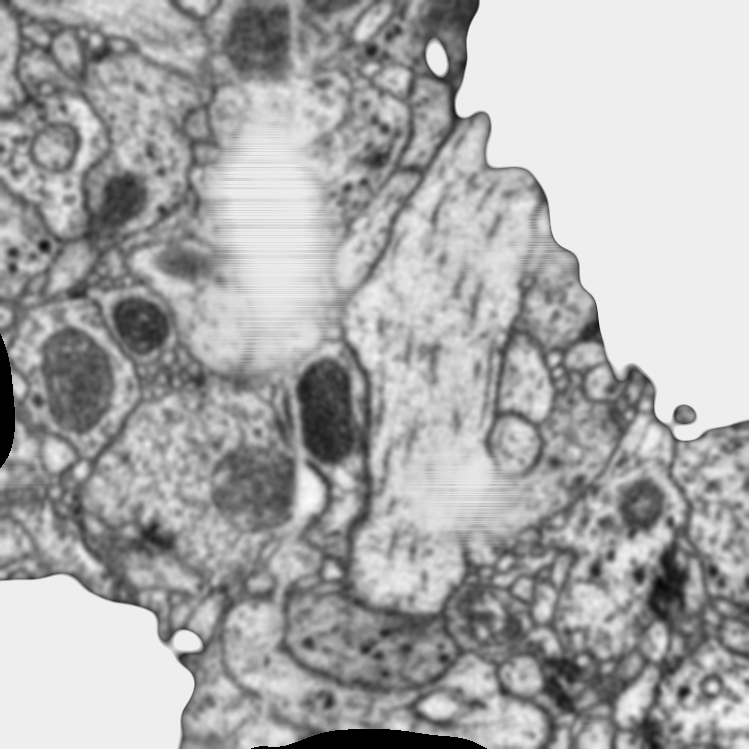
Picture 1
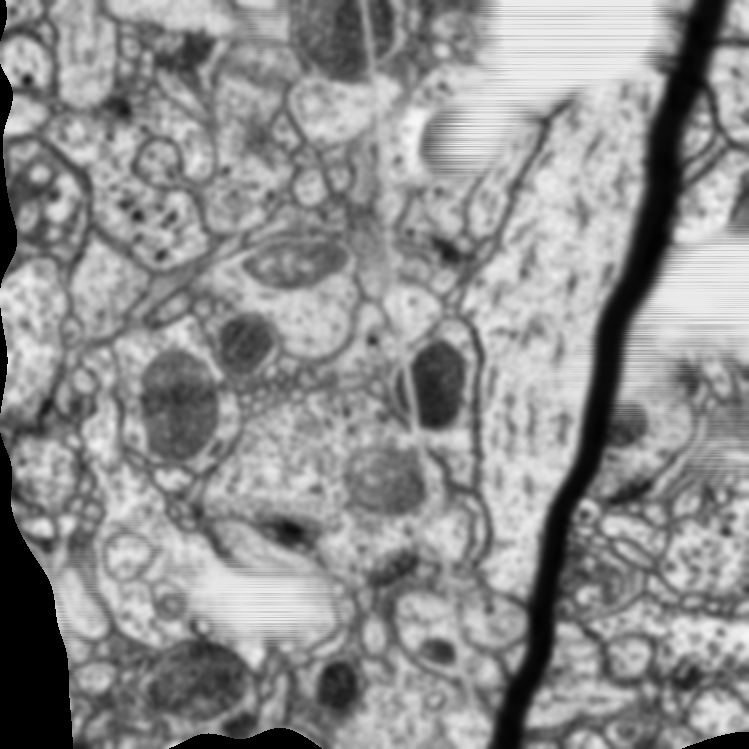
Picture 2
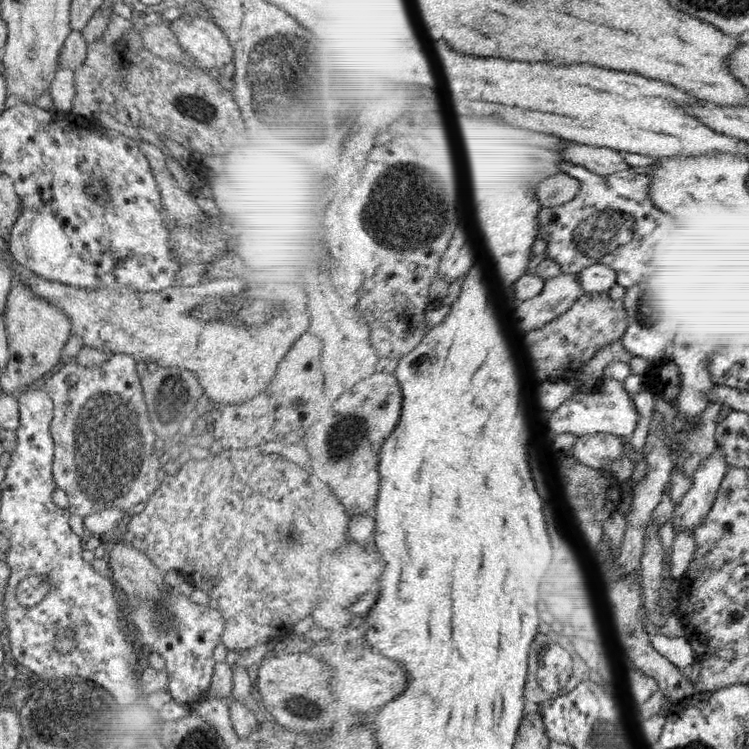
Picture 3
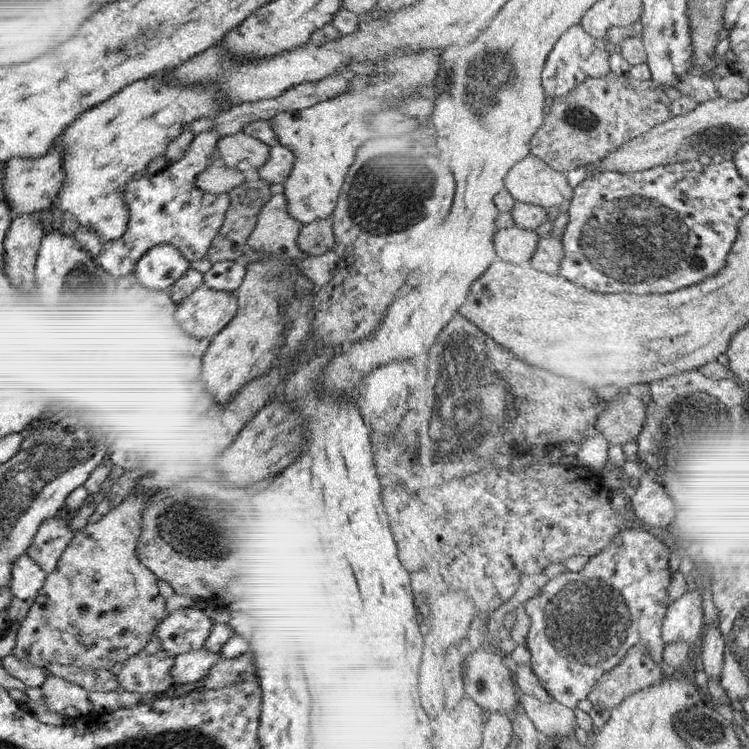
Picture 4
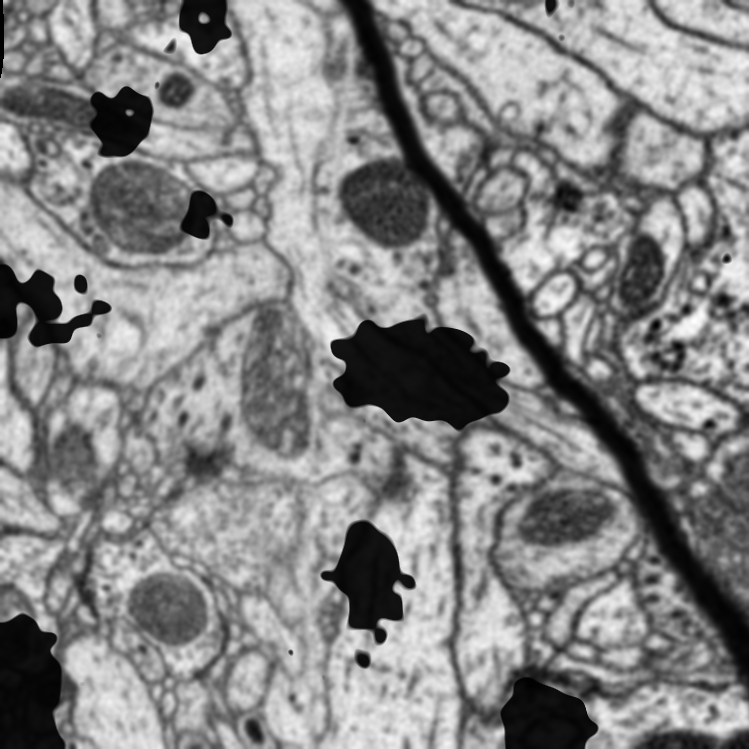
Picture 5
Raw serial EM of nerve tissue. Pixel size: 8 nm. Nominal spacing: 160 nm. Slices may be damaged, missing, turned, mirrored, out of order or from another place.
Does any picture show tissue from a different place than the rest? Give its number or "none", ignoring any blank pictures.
none

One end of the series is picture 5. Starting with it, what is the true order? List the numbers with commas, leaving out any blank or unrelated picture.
5, 4, 3, 2, 1

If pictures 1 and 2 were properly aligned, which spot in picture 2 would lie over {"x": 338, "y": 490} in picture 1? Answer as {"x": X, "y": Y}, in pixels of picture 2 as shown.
{"x": 469, "y": 470}

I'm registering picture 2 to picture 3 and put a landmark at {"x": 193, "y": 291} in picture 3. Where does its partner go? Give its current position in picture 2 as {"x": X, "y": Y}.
{"x": 251, "y": 249}

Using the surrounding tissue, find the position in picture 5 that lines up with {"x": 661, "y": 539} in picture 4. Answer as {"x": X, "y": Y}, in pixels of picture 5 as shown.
{"x": 104, "y": 544}

